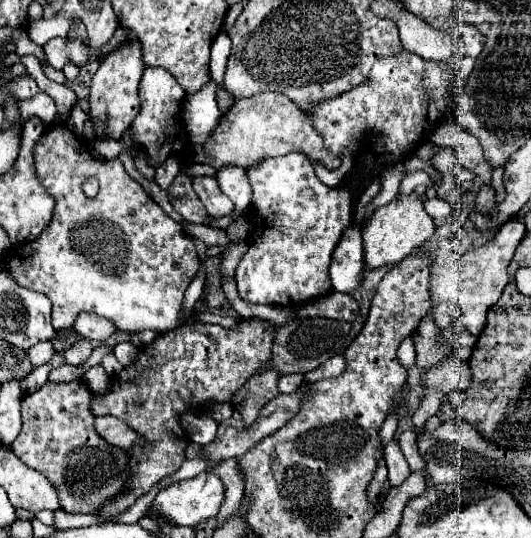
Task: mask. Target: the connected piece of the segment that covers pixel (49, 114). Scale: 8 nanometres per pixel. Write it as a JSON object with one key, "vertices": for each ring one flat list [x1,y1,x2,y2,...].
{"vertices":[[42,91,36,97,28,99,28,101,20,101,18,107,20,107,22,121,30,119,32,115,40,117,46,123,52,123,56,119,56,103,54,103,54,99,50,95,42,93]]}

